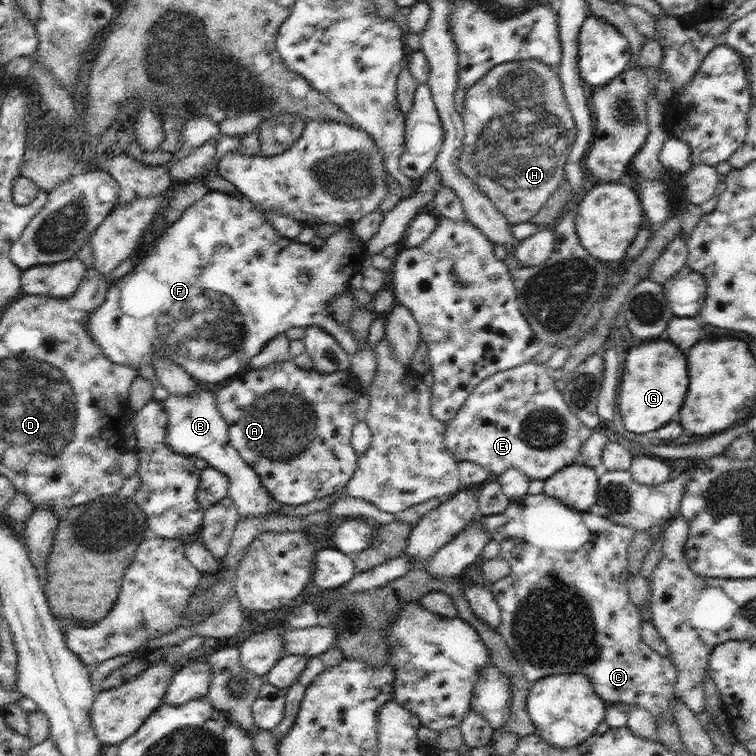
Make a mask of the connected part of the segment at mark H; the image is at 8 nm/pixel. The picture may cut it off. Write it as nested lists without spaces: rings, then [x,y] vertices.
[[[536,59],[504,62],[493,66],[483,78],[467,89],[461,114],[465,138],[458,166],[462,174],[466,174],[492,200],[510,225],[530,221],[564,182],[565,162],[575,142],[577,130],[556,70]]]

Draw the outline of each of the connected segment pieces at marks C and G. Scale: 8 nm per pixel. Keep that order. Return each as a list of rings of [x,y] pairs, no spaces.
[[[543,492],[537,495],[526,493],[524,496],[513,499],[508,508],[500,514],[490,514],[490,516],[482,516],[482,525],[488,529],[490,538],[502,544],[501,556],[513,567],[510,574],[502,580],[498,580],[494,585],[488,586],[494,598],[496,598],[498,606],[500,606],[500,625],[497,632],[503,637],[512,651],[512,654],[520,661],[526,680],[530,685],[536,680],[540,680],[545,676],[554,676],[558,674],[584,674],[588,676],[588,680],[592,682],[593,690],[596,695],[606,704],[624,703],[630,707],[646,708],[648,712],[652,712],[652,716],[657,722],[662,720],[662,716],[670,716],[676,721],[674,715],[675,687],[677,683],[677,672],[672,659],[669,656],[662,656],[660,653],[652,650],[650,646],[644,642],[641,636],[641,623],[639,607],[632,603],[629,598],[628,582],[632,576],[628,567],[628,548],[634,536],[634,529],[628,526],[614,523],[612,519],[607,519],[600,512],[586,511],[580,512],[576,508],[570,508],[566,504],[562,504],[557,498],[550,498]]]
[[[652,342],[632,348],[626,356],[628,374],[620,373],[617,396],[620,416],[626,430],[644,434],[670,422],[682,408],[688,392],[688,364],[684,354],[670,342]]]

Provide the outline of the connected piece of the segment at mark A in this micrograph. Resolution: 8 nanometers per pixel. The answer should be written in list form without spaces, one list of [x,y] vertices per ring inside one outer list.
[[[286,360],[285,362],[272,364],[264,368],[245,369],[240,378],[232,380],[232,382],[216,393],[216,407],[218,407],[222,418],[228,423],[228,440],[230,444],[240,453],[240,457],[256,471],[268,494],[278,503],[298,506],[316,498],[324,498],[328,494],[340,492],[346,486],[346,483],[352,479],[352,476],[354,476],[358,464],[358,455],[352,446],[351,438],[354,425],[358,422],[354,415],[354,405],[356,405],[356,398],[361,395],[361,388],[360,382],[356,380],[356,377],[350,370],[332,373],[318,372],[314,368],[304,370],[304,368],[296,367],[296,364],[291,362],[291,360]]]

